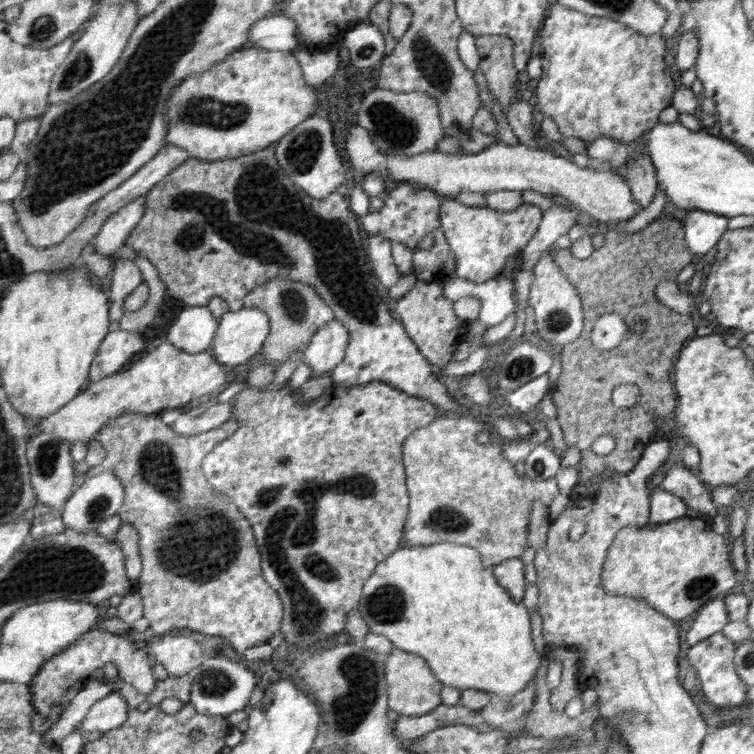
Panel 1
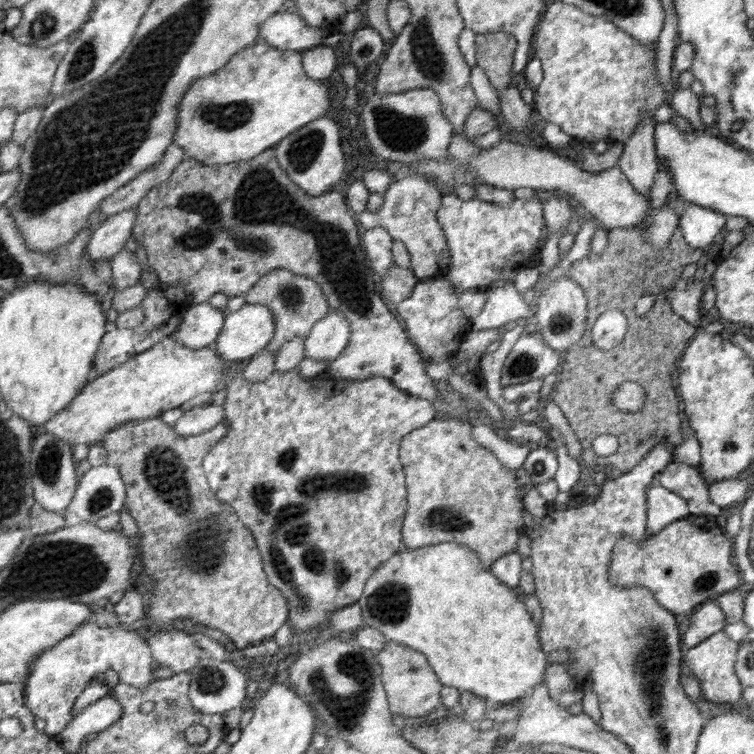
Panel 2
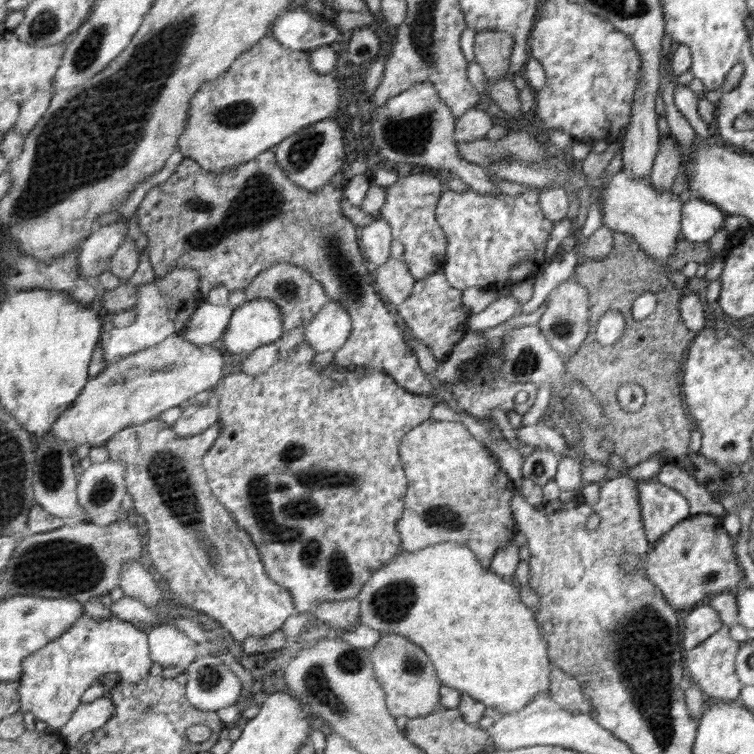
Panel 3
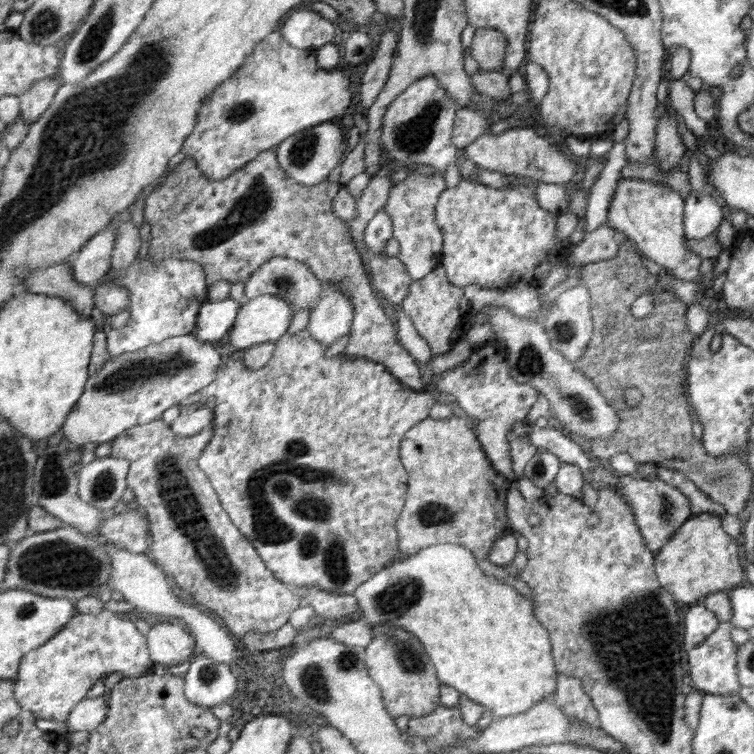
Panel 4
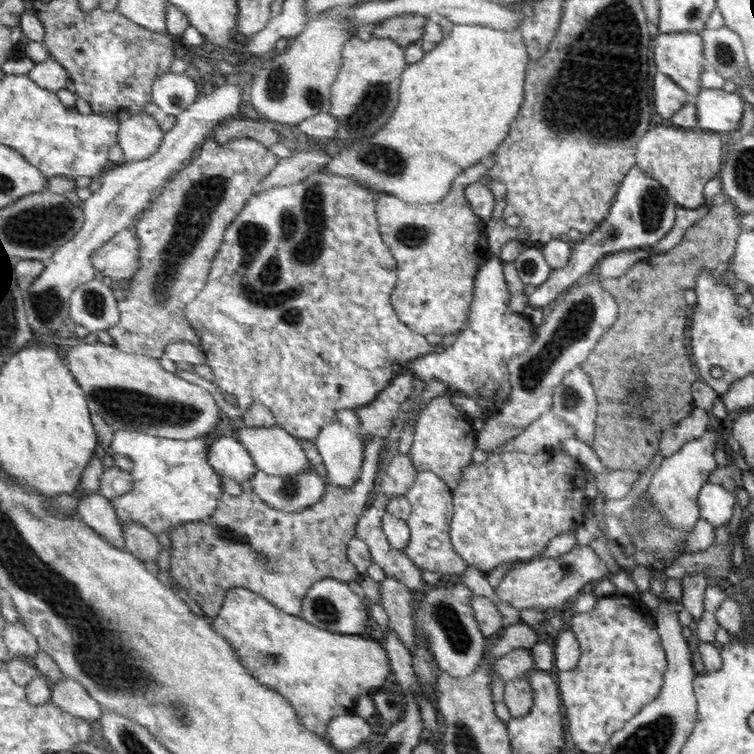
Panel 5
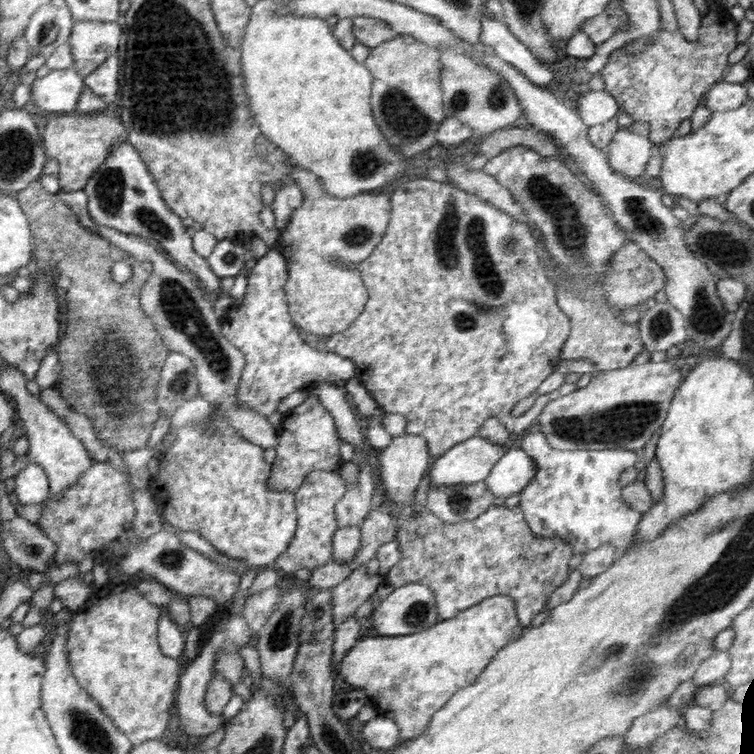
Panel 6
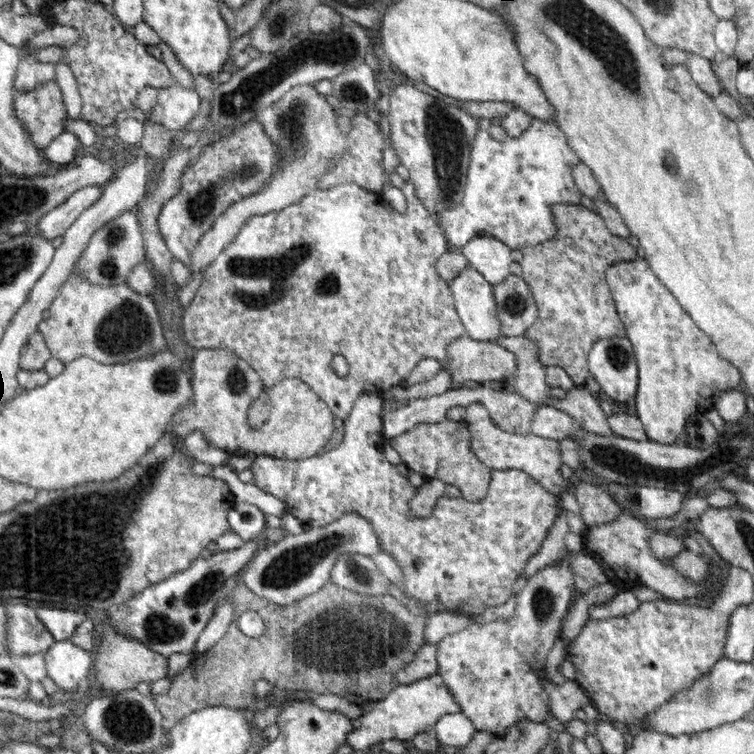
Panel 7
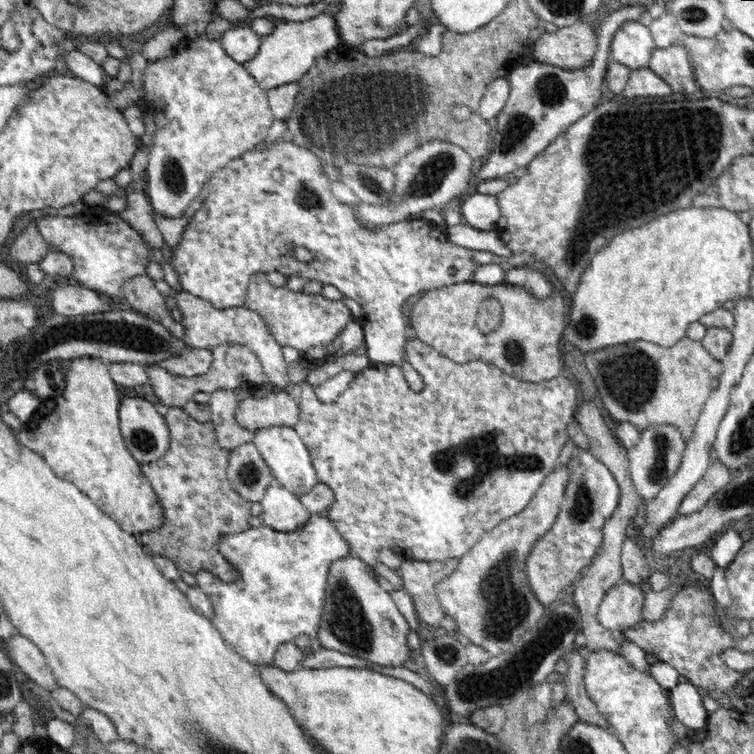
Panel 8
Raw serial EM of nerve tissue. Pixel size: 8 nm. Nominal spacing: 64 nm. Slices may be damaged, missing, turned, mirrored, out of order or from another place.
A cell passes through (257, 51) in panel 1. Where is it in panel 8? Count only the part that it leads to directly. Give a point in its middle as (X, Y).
(81, 439)

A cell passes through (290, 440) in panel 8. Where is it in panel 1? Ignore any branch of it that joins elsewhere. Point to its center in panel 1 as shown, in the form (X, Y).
(242, 334)

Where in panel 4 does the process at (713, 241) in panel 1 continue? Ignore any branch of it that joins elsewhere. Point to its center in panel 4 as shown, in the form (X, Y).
(702, 215)

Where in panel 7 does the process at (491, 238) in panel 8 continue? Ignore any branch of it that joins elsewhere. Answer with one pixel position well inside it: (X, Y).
(270, 505)

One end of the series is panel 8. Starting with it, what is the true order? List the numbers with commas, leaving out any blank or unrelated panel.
8, 7, 6, 5, 4, 3, 2, 1

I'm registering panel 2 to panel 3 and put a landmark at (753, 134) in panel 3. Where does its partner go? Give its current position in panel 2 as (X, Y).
(753, 134)

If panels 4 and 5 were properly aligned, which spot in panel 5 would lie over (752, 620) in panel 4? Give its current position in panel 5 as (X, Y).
(723, 95)

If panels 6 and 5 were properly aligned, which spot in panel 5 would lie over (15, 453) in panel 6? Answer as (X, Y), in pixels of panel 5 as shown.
(733, 473)

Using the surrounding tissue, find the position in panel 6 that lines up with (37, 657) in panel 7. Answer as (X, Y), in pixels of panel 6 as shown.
(71, 61)

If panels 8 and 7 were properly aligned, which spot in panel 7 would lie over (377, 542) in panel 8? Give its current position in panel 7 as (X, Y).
(406, 214)

